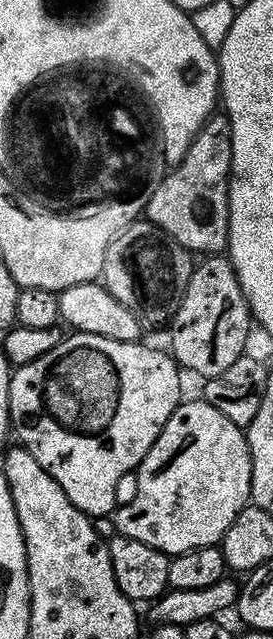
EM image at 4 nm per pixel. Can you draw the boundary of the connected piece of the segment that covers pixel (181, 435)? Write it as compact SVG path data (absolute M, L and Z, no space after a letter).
M204 399L182 402L142 458L136 476L137 493L112 513L120 535L147 542L170 558L187 550L220 545L227 526L235 522L235 514L251 500L246 433Z

